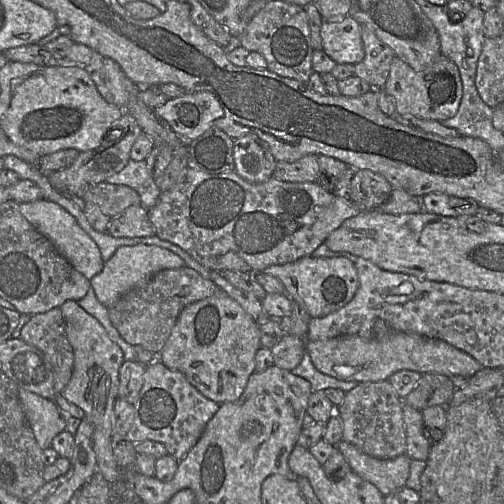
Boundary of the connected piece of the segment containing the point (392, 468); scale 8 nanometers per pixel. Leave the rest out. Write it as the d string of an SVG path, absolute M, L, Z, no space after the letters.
M345 440L335 446L344 455L351 470L373 484L384 496L406 486L411 461L406 454L379 459L361 452Z

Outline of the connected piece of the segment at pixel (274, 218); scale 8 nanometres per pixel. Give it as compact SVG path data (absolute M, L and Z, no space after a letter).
M188 168L186 174L181 177L180 181L168 191L161 192L157 204L148 209L150 220L155 228L156 235L172 244L179 246L204 266L203 259L215 259L229 251L237 253L250 266L251 271L256 273L264 272L265 269L272 265L282 265L295 262L303 257L311 256L314 251L325 242L328 236L336 230L348 218L354 217L363 211L356 208L349 201L338 197L325 190L318 182L286 182L270 178L262 183L250 183L240 177L235 171L222 174L209 174L196 168Z

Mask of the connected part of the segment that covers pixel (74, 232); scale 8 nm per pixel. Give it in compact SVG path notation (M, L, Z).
M40 199L30 203L19 204L19 211L23 217L43 236L48 238L56 250L87 279L91 280L104 267L98 245L80 227L77 220L64 208L55 202Z

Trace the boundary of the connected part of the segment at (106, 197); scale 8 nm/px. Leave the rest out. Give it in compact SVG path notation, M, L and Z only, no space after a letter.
M107 182L99 183L91 188L83 200L97 205L110 218L115 218L130 206L141 204L140 196L134 189Z

